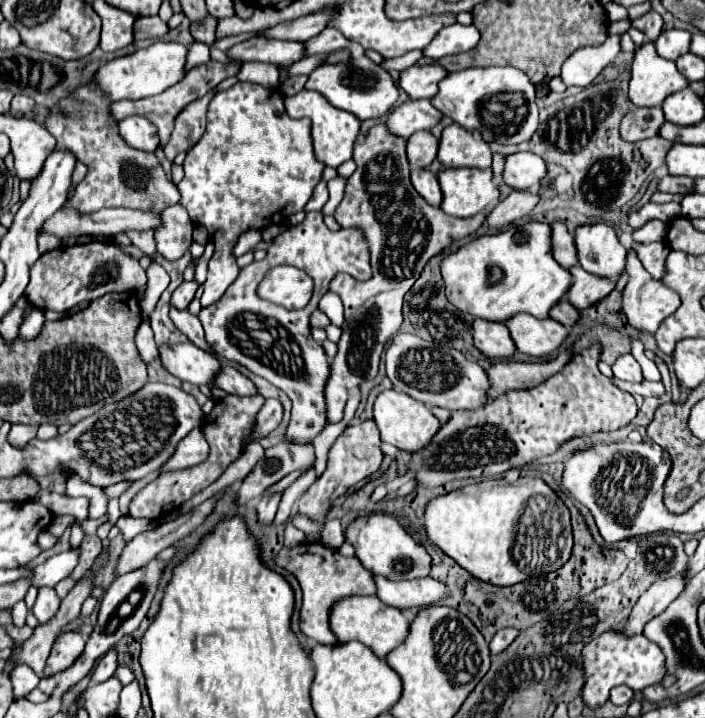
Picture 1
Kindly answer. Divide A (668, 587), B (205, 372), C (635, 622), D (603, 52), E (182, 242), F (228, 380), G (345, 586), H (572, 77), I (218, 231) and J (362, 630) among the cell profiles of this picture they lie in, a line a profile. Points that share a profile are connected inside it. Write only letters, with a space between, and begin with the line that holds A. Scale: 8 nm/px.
A C
B
D H
E
F
G
I
J

